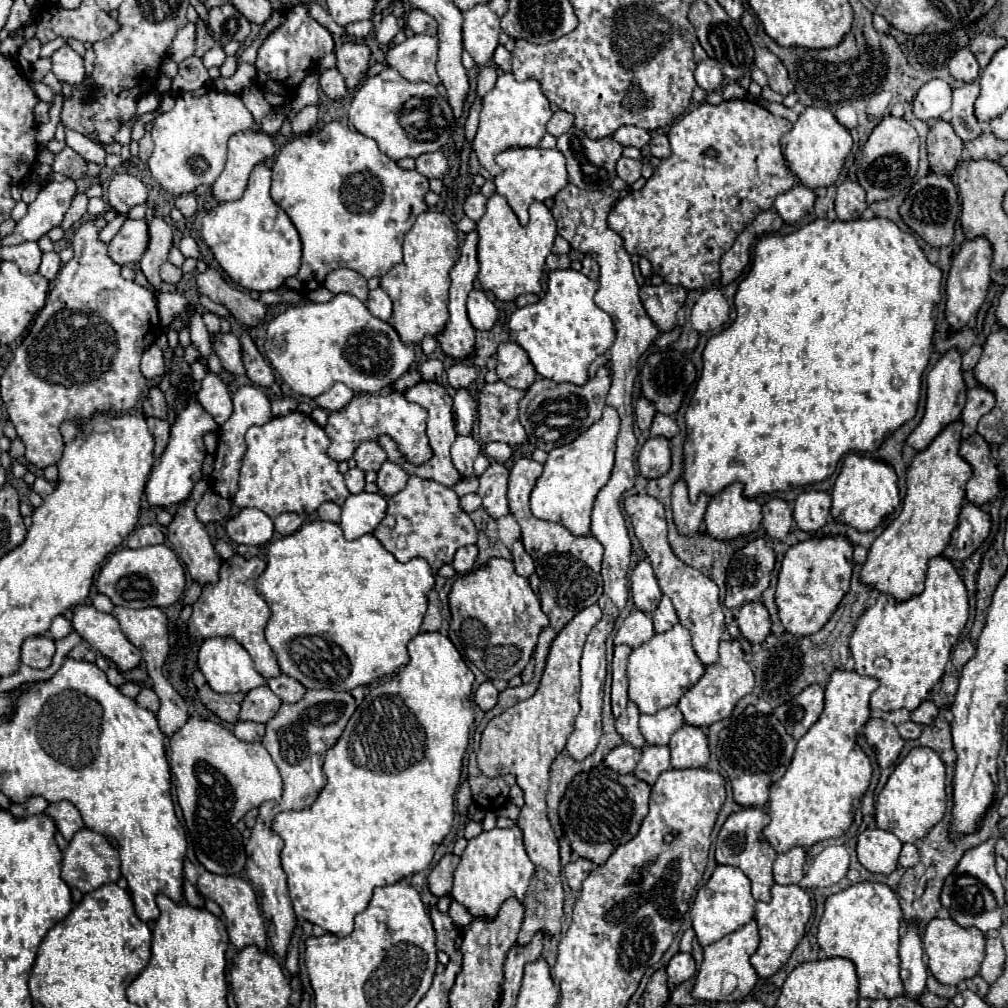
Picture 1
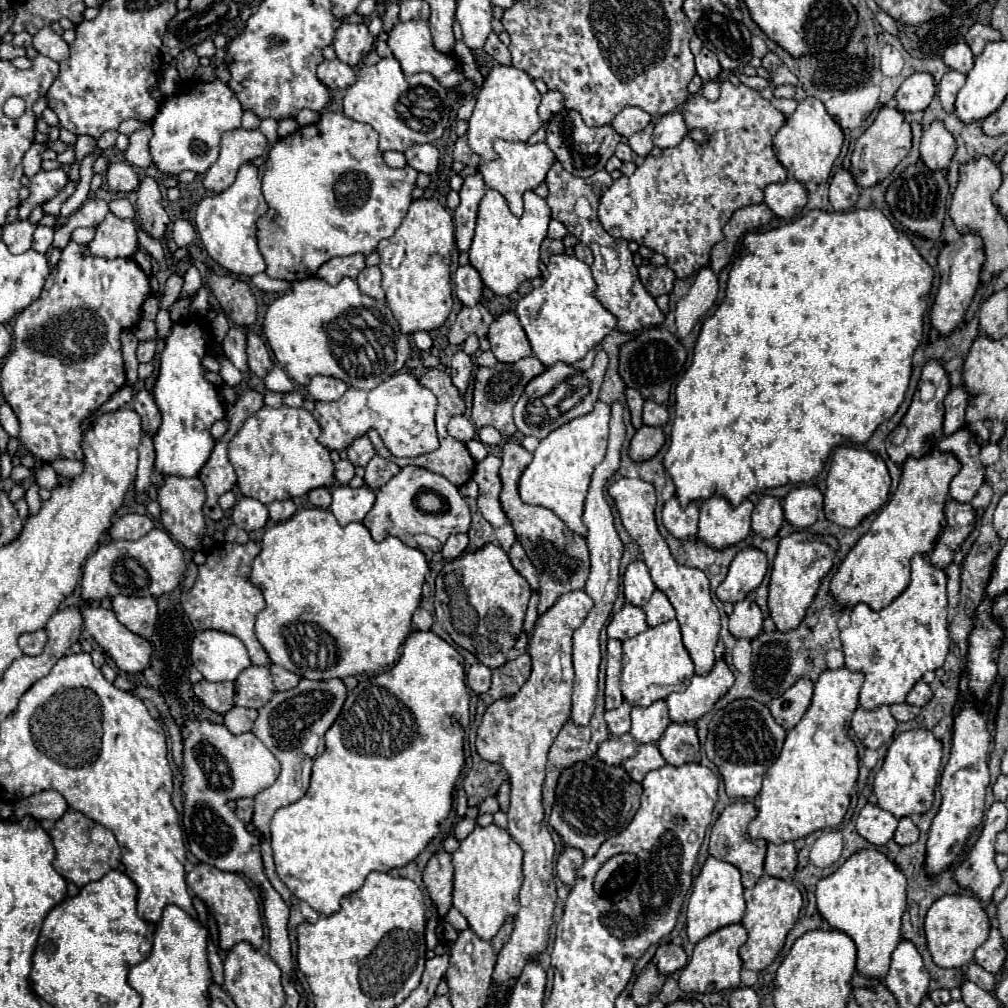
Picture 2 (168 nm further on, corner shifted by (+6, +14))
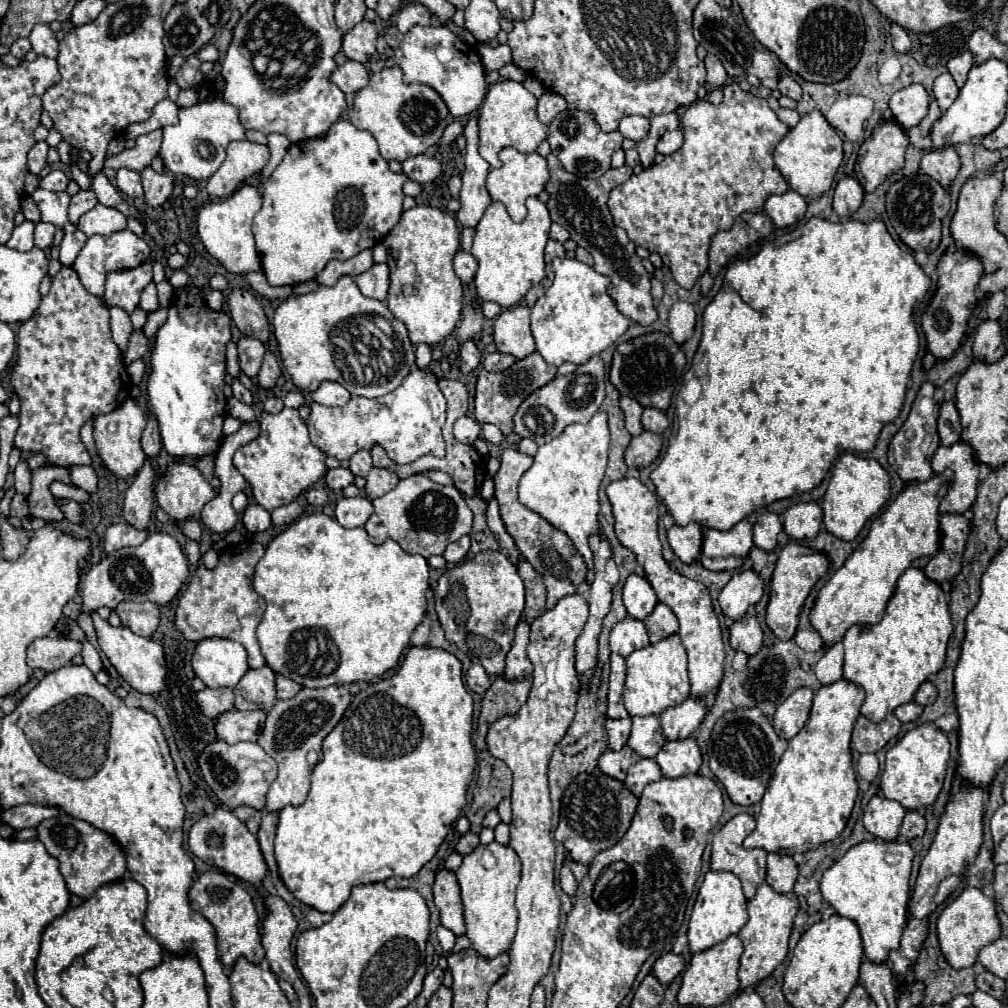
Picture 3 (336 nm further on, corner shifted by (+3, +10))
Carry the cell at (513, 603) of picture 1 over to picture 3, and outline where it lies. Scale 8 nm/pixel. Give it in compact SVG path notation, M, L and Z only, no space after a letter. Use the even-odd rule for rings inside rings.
M479 552L439 578L435 592L435 610L445 630L445 638L467 656L479 656L485 672L495 678L505 670L505 656L511 650L515 626L525 606L523 580L517 568L503 552Z

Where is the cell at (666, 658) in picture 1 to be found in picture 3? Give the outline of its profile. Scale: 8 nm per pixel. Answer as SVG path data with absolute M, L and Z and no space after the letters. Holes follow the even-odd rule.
M677 634L649 644L647 648L635 650L627 658L627 680L623 690L623 704L629 716L659 716L663 710L677 706L689 698L689 676L687 676L687 654Z

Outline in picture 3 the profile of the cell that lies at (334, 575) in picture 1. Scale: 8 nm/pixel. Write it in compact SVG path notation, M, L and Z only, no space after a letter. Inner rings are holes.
M315 512L315 514L301 516L285 532L281 532L279 536L275 536L271 540L271 544L265 550L265 556L255 566L253 586L255 586L257 594L263 596L267 602L263 620L257 628L257 638L261 644L261 652L267 660L267 666L271 666L271 670L275 670L281 676L291 678L293 682L299 682L299 686L305 686L305 688L319 688L319 686L331 686L331 684L345 686L345 684L353 684L353 682L361 682L361 680L373 680L373 678L381 676L387 670L397 666L399 656L409 646L411 634L415 632L415 628L419 626L419 622L423 620L425 610L427 610L425 592L429 588L429 564L423 556L405 554L395 540L385 540L383 544L375 546L369 542L365 528L351 528L349 530L349 528L343 528L335 518L329 518L323 512Z

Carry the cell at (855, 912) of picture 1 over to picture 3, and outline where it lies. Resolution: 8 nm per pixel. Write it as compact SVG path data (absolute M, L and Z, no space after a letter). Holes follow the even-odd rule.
M867 840L853 846L841 860L825 870L821 878L823 898L837 914L857 922L865 946L865 958L871 962L885 962L887 954L899 946L907 924L911 862L913 850L907 842Z

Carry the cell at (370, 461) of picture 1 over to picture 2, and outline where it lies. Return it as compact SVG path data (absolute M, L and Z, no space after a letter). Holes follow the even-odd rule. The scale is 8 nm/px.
M360 436L348 446L348 460L354 466L366 466L374 454L376 454L376 450L368 436Z

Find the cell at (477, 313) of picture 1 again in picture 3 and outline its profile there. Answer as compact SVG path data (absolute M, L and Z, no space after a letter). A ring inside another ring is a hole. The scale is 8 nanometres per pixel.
M463 248L455 254L455 260L453 260L453 266L455 266L455 274L461 278L461 282L469 282L473 280L475 276L475 270L477 270L477 260L471 252L465 252Z

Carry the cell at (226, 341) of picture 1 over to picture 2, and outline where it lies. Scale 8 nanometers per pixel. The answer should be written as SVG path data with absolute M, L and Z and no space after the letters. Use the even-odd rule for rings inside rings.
M232 326L222 340L224 356L242 372L248 370L246 362L246 330L240 326Z

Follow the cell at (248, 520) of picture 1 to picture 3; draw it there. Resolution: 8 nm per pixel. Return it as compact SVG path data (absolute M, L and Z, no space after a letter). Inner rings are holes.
M249 504L243 512L243 524L249 532L263 532L271 526L271 514L259 504Z

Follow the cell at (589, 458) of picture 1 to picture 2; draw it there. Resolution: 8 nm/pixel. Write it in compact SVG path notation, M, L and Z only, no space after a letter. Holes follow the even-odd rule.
M598 400L590 414L574 418L572 422L560 426L544 440L540 440L538 448L534 450L534 460L520 478L520 498L526 504L536 504L552 510L562 522L566 522L566 526L574 534L580 536L588 534L582 522L584 500L592 472L604 460L606 454L608 422L610 422L610 406Z

